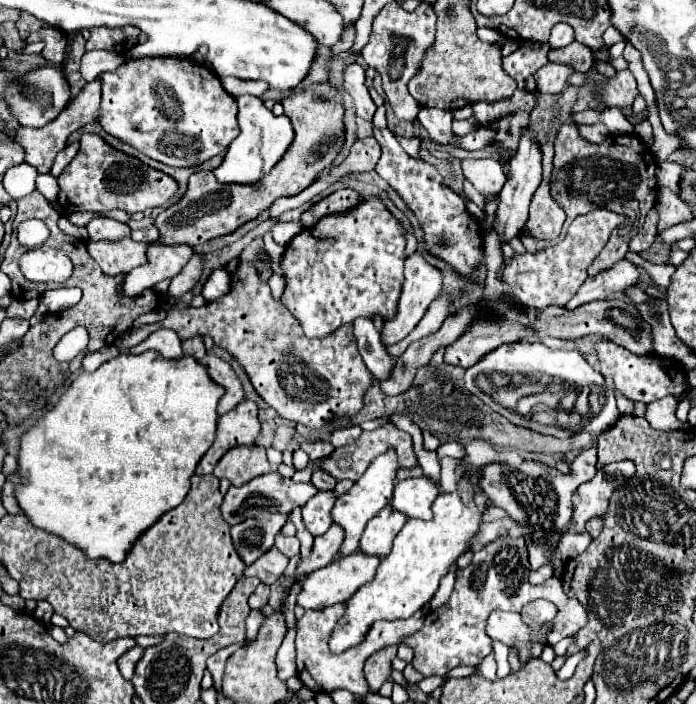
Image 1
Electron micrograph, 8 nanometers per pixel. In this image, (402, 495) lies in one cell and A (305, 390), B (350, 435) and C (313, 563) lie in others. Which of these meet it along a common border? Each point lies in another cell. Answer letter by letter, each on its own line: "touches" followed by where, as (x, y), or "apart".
A: apart
B: apart
C: apart

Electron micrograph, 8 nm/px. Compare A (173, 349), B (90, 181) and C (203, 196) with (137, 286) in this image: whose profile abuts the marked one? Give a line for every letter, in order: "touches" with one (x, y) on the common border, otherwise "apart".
A: apart
B: apart
C: touches (176, 243)

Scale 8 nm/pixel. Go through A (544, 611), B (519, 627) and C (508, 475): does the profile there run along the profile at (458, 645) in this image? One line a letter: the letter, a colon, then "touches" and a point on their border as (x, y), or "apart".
A: touches (543, 599)
B: touches (487, 618)
C: touches (527, 551)

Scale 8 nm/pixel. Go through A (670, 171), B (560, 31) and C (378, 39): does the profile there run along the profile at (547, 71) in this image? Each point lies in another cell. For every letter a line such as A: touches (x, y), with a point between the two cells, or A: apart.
A: apart
B: apart
C: apart

